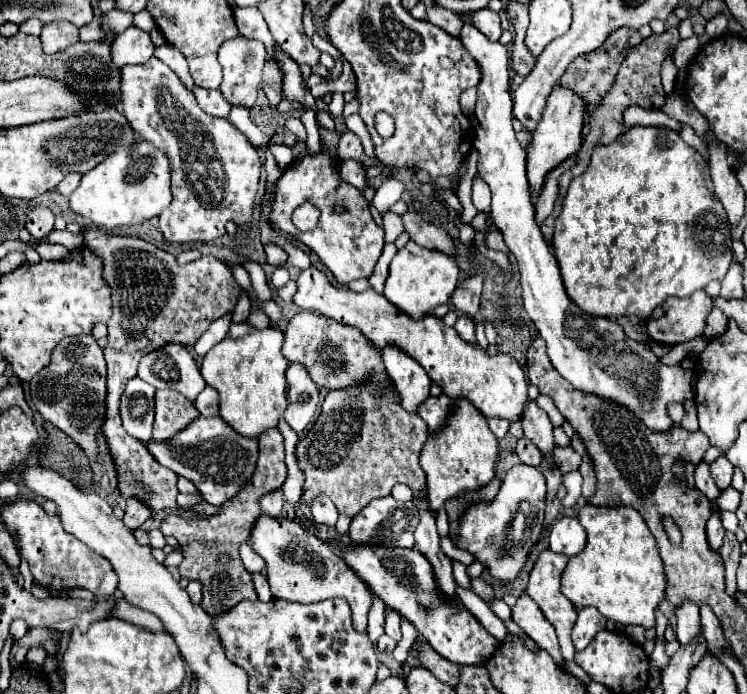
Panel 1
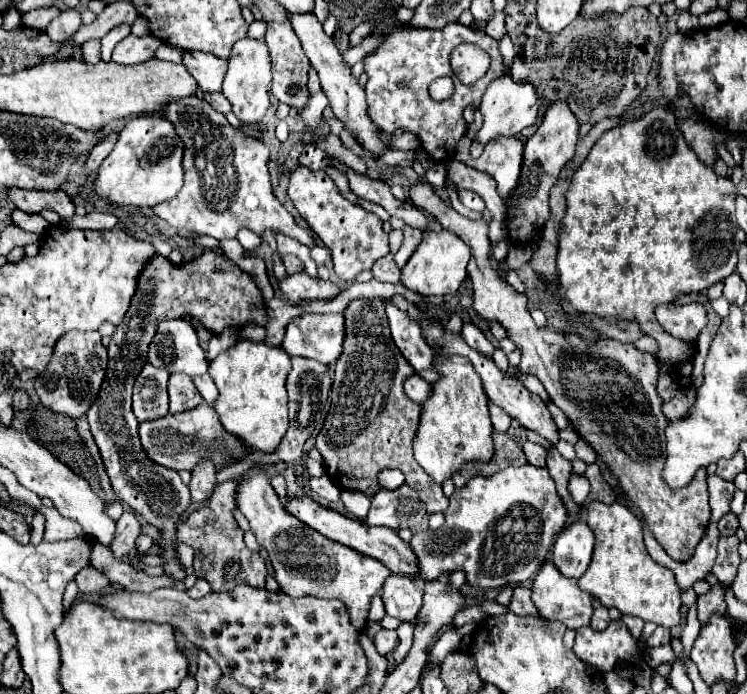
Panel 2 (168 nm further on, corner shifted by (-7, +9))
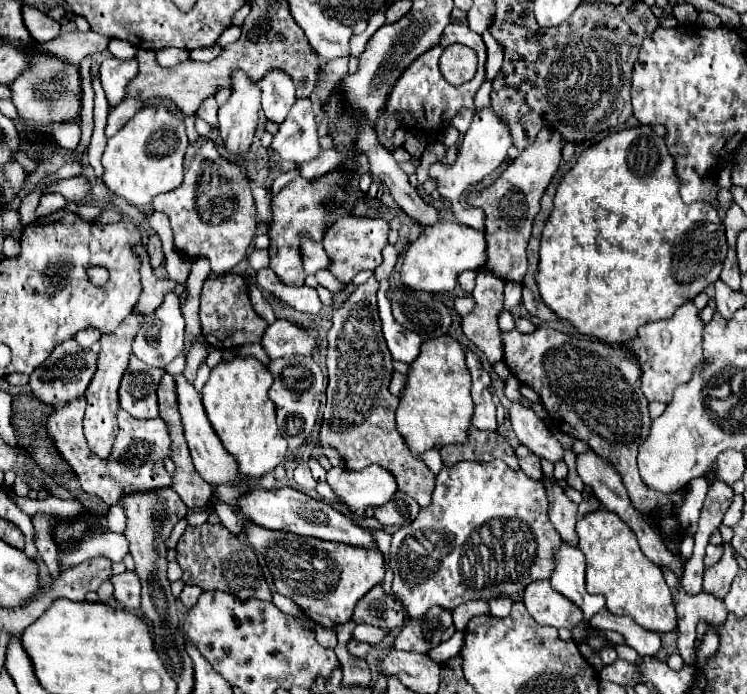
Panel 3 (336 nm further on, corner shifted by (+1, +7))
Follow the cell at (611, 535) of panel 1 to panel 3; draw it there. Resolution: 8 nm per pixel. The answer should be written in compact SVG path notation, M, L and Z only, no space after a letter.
M610 511L584 515L578 525L578 547L586 557L586 587L590 593L606 597L606 607L614 615L630 615L640 627L654 633L676 631L678 615L674 611L672 591L666 585L658 565L650 563L640 551L632 529Z

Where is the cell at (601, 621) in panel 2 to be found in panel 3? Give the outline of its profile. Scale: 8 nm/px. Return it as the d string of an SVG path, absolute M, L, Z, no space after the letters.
M608 609L600 611L600 615L594 615L590 619L590 627L620 633L624 637L626 645L632 647L640 657L652 657L660 649L660 635L658 633L652 633L652 631L640 627L638 623L634 623L632 617L612 615Z

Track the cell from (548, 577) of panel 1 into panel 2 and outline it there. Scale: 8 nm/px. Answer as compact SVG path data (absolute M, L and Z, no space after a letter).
M544 561L540 571L536 573L534 583L532 583L532 601L538 607L542 617L546 617L550 621L562 621L568 629L580 629L580 627L588 625L590 617L592 617L592 609L594 609L590 593L584 593L576 585L576 579L564 577L552 561Z

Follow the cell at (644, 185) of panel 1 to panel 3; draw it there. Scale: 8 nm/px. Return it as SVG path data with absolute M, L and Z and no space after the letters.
M640 125L634 129L624 129L624 131L612 133L612 135L604 137L600 143L584 149L582 155L578 157L576 165L562 177L562 181L556 189L556 195L554 195L554 209L542 231L540 265L538 265L538 273L536 273L536 283L538 283L544 305L548 309L552 309L556 313L556 317L570 321L582 335L596 337L610 345L620 345L620 343L624 343L624 339L634 339L638 327L642 327L650 321L670 319L676 307L680 307L686 301L692 301L708 285L716 283L726 251L728 251L728 245L726 245L726 235L724 235L724 223L720 221L716 209L702 201L684 205L684 201L680 199L680 193L678 193L678 179L674 173L672 155L668 155L664 139L658 137L648 125Z

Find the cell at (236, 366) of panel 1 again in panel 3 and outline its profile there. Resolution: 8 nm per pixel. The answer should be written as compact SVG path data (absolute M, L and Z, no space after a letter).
M234 359L230 363L218 363L216 369L212 369L210 379L202 389L202 403L208 421L214 433L220 437L224 449L236 459L238 473L244 477L262 477L264 473L272 471L284 459L288 449L286 439L278 433L276 427L274 403L268 399L270 385L272 385L272 375L268 375L268 369L262 363L256 363L256 359Z

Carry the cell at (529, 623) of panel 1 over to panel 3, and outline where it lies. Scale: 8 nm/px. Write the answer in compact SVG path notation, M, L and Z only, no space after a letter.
M496 597L496 599L490 599L488 605L490 605L490 615L502 619L502 617L506 617L510 613L512 599L508 599L508 597Z

